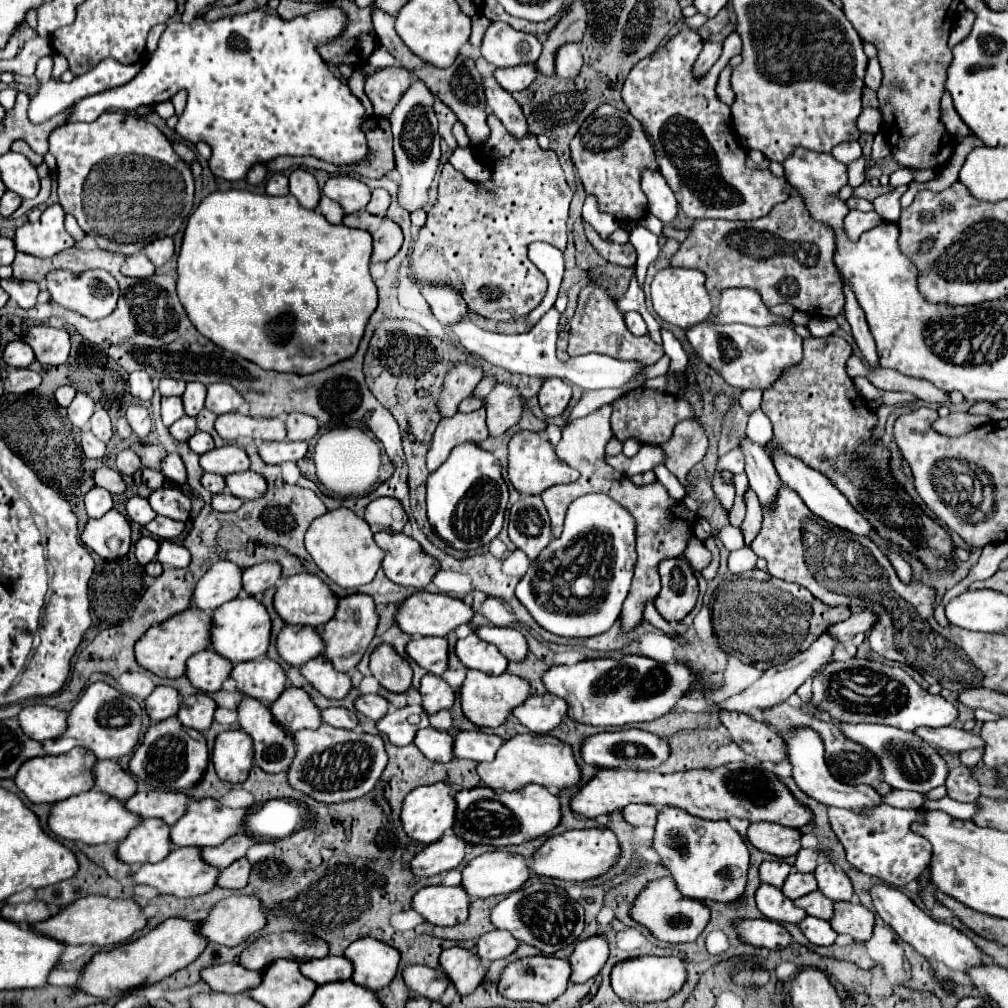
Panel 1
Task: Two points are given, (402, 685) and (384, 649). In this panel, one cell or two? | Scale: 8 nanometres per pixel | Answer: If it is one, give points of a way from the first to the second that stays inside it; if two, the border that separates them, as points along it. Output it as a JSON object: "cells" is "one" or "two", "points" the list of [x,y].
{"cells":"one","points":[[401,685]]}

